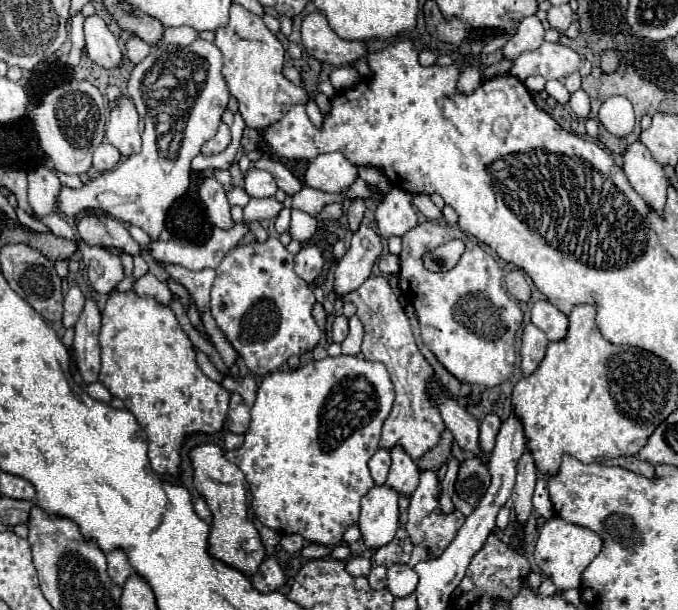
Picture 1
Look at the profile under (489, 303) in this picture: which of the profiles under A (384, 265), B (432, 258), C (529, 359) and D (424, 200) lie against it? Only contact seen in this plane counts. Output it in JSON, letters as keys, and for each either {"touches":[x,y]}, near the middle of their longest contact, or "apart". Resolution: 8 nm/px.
{"A":{"touches":[399,265]},"B":{"touches":[437,247]},"C":{"touches":[520,329]},"D":{"touches":[434,221]}}

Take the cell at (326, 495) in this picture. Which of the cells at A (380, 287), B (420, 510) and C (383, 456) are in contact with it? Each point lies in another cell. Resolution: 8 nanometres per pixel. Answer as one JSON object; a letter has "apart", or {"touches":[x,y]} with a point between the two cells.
{"A":{"touches":[393,389]},"B":"apart","C":{"touches":[368,467]}}

